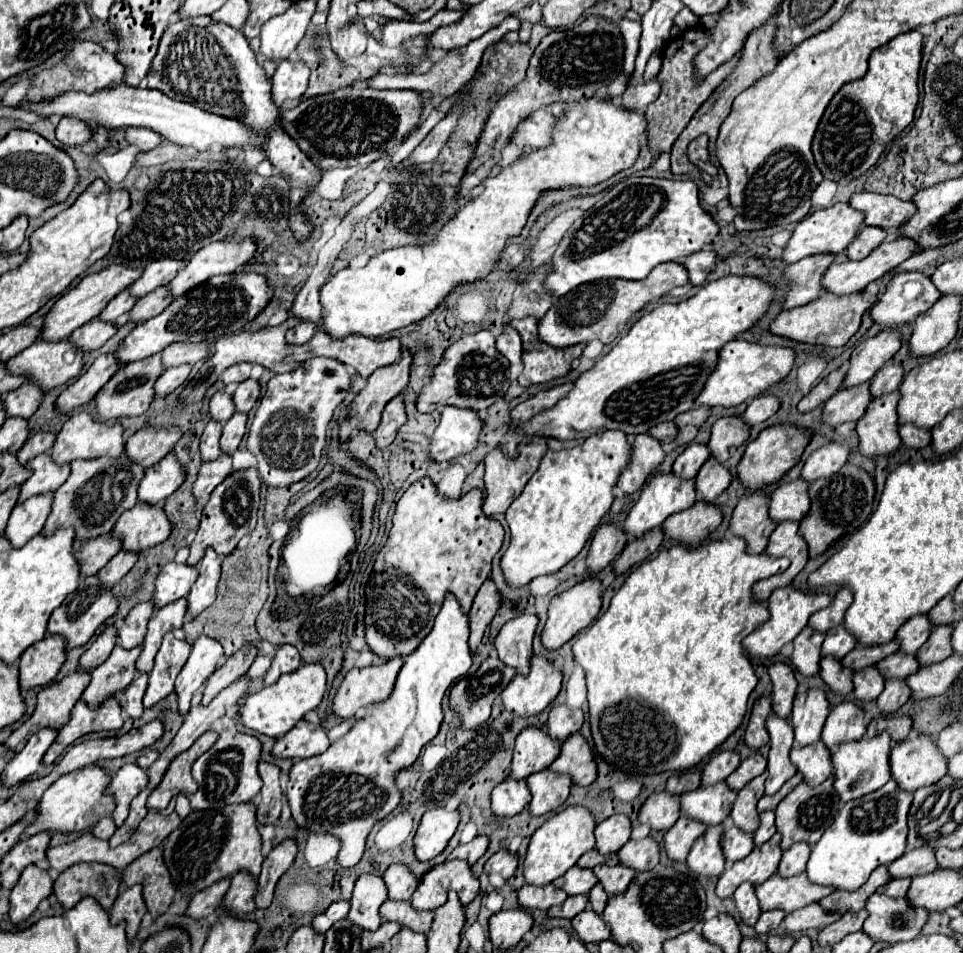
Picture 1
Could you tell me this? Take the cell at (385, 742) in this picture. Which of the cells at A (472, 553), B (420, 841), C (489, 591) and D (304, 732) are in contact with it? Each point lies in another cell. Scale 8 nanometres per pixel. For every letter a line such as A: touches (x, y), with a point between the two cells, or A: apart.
A: touches (436, 617)
B: apart
C: touches (468, 635)
D: touches (314, 755)

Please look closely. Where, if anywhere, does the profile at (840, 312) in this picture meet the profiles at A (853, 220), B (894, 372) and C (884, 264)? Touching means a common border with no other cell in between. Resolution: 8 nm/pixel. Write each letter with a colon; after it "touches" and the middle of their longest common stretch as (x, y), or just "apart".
A: apart
B: apart
C: touches (841, 296)

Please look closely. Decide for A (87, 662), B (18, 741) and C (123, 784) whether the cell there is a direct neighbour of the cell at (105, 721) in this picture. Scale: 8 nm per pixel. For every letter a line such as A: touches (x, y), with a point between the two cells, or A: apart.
A: apart
B: touches (69, 716)
C: apart

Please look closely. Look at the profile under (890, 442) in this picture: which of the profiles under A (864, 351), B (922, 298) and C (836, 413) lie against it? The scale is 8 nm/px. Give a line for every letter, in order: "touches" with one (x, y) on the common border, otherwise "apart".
A: apart
B: apart
C: touches (865, 410)

